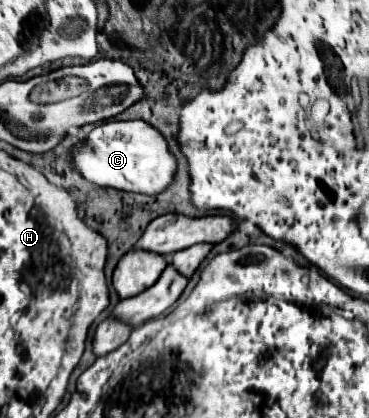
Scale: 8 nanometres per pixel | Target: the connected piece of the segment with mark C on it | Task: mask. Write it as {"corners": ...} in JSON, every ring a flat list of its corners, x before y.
{"corners":[[105,121,95,125,83,143,69,149,69,165,93,185,143,195,161,193,173,181,177,167,163,135,145,121]]}

